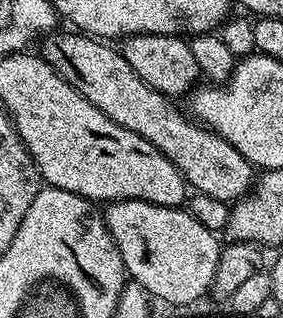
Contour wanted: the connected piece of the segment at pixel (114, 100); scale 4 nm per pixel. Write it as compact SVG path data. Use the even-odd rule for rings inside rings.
M51 32L42 39L41 56L59 73L93 108L101 108L109 120L121 124L128 132L137 132L141 140L149 140L157 152L161 152L175 165L177 172L187 181L192 191L213 196L228 204L234 204L251 189L253 167L229 140L215 134L206 126L192 120L174 106L168 95L149 88L129 68L129 60L114 45L82 32L59 34Z

